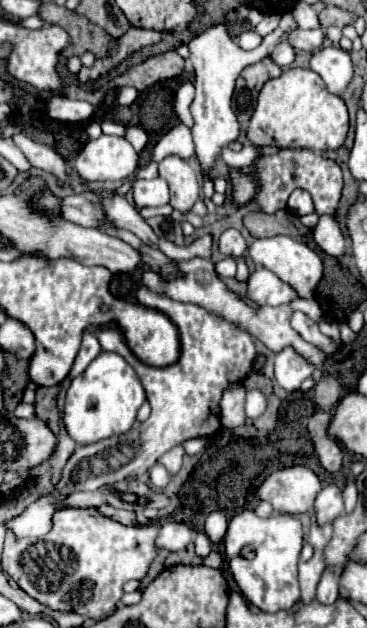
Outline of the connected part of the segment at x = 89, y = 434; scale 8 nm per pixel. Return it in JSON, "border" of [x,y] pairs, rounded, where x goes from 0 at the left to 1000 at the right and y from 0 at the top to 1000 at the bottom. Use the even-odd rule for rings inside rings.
{"border":[[[275,561],[237,589],[183,618],[172,672],[183,691],[215,707],[253,707],[302,694],[341,691],[368,675],[373,653],[395,640],[395,621],[368,589],[313,561]]]}

